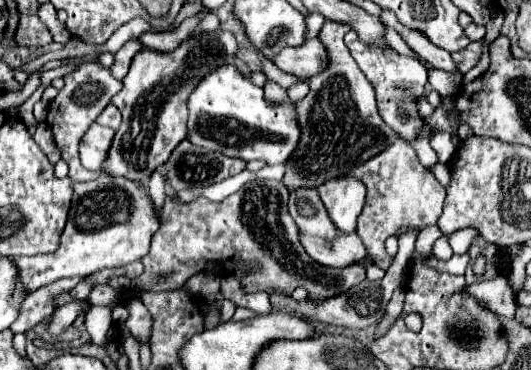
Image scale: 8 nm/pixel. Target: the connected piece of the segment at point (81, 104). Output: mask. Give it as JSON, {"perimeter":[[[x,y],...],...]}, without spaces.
{"perimeter":[[[87,62],[81,64],[73,74],[65,76],[65,86],[59,90],[57,98],[49,104],[49,114],[47,114],[47,124],[53,132],[53,140],[57,148],[61,150],[63,160],[69,164],[69,178],[73,182],[85,182],[85,180],[95,180],[99,172],[91,172],[81,166],[79,162],[79,142],[83,138],[83,132],[89,130],[89,126],[97,120],[97,116],[105,110],[105,106],[111,102],[111,98],[121,90],[121,82],[111,76],[111,72],[99,64]]]}

